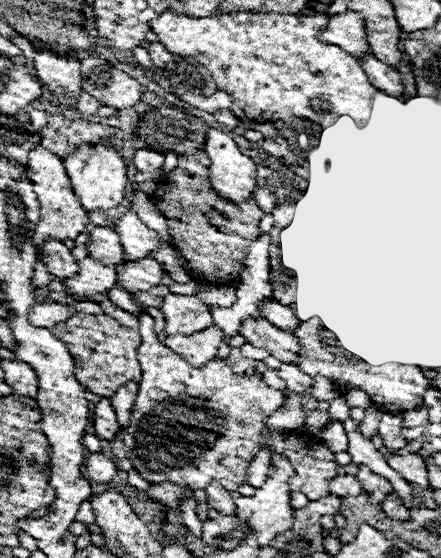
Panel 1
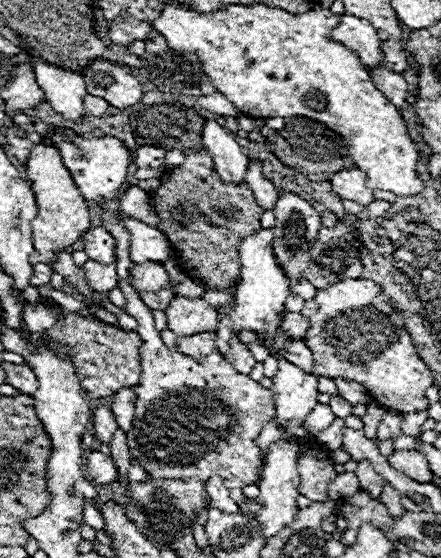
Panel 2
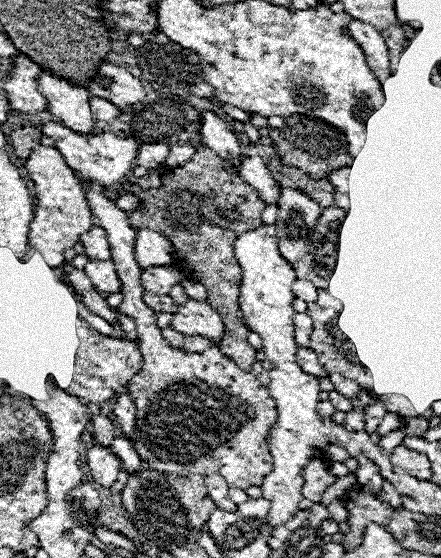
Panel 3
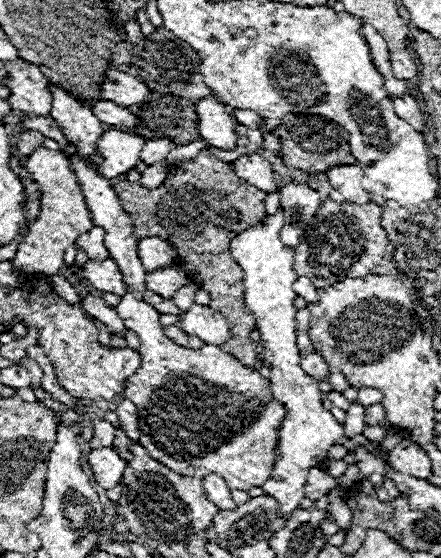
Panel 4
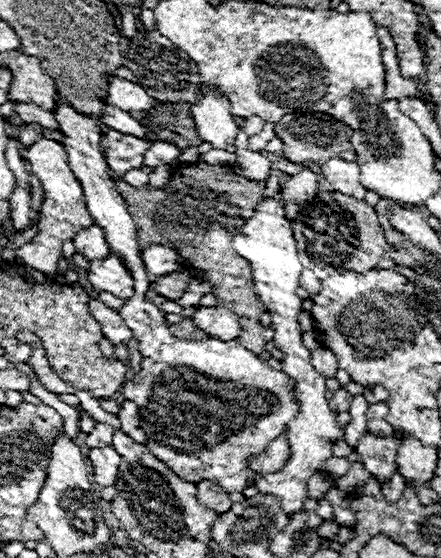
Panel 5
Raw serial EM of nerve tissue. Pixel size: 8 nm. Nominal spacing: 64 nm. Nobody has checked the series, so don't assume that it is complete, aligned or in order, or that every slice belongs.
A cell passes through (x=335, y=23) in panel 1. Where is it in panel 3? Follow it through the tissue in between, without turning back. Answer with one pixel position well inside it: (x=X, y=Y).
(x=370, y=39)

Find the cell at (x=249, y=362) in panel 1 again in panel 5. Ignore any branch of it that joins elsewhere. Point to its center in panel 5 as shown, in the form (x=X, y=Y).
(x=201, y=214)

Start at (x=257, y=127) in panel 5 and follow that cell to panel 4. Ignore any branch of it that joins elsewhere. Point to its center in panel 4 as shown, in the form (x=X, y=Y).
(x=249, y=119)

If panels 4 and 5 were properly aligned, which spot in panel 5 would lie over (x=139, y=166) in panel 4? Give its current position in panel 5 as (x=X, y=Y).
(x=141, y=171)

